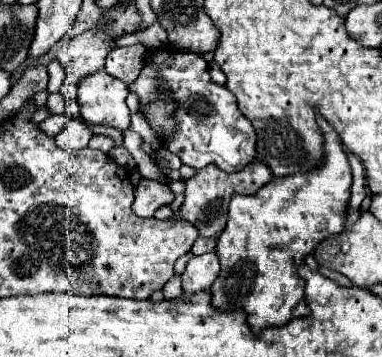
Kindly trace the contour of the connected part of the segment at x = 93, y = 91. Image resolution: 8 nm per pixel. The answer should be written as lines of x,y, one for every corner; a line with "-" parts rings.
105,70
91,74
79,82
77,98
81,106
81,118
89,124
127,130
131,126
129,108
125,104
127,94
127,84
111,78

